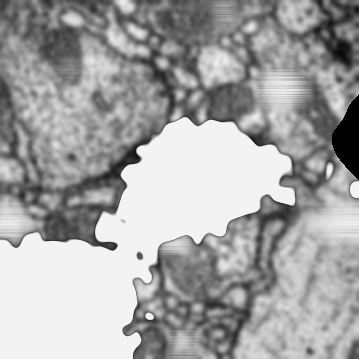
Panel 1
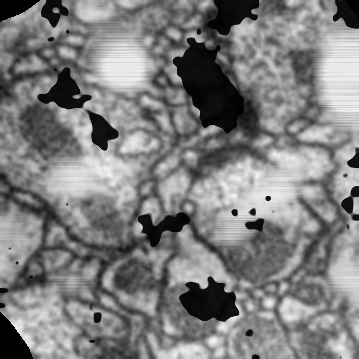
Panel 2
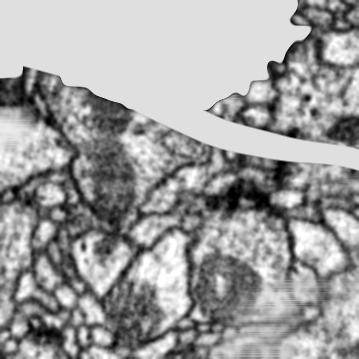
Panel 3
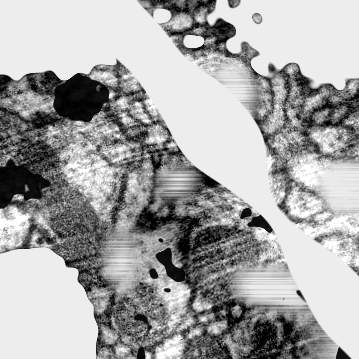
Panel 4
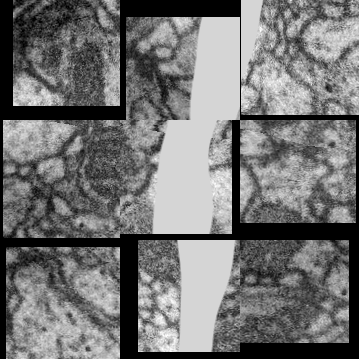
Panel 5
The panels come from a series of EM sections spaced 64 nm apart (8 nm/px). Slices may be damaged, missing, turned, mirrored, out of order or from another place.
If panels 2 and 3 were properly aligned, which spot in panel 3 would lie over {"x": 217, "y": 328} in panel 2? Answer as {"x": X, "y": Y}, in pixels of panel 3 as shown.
{"x": 149, "y": 348}

